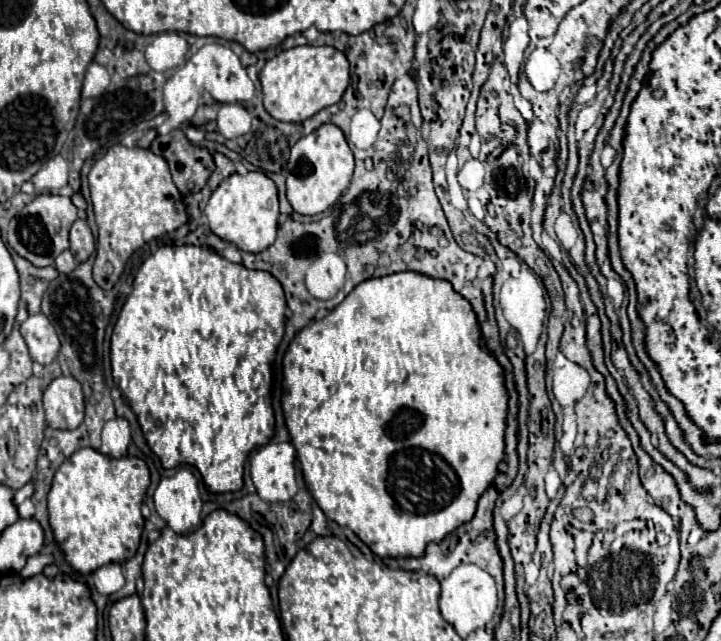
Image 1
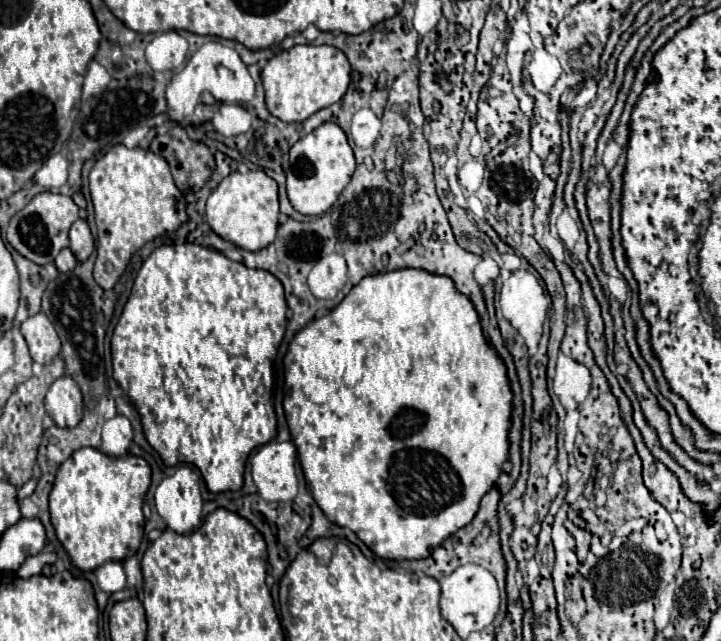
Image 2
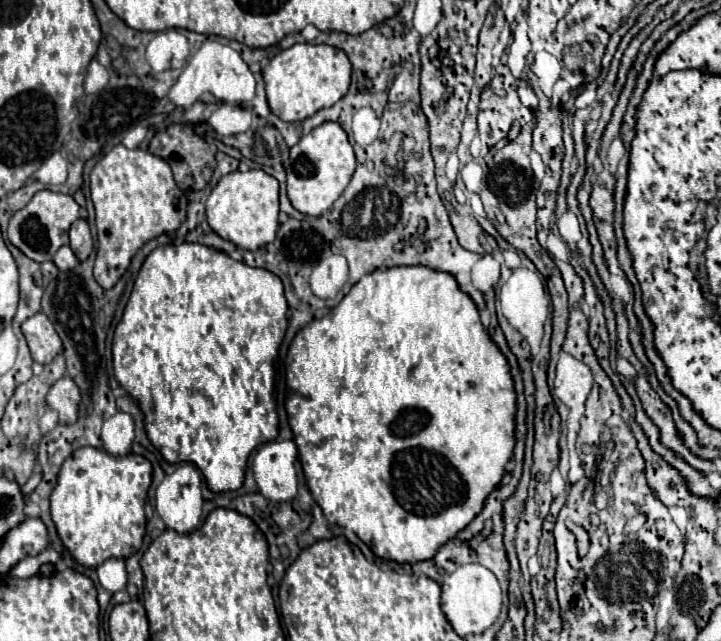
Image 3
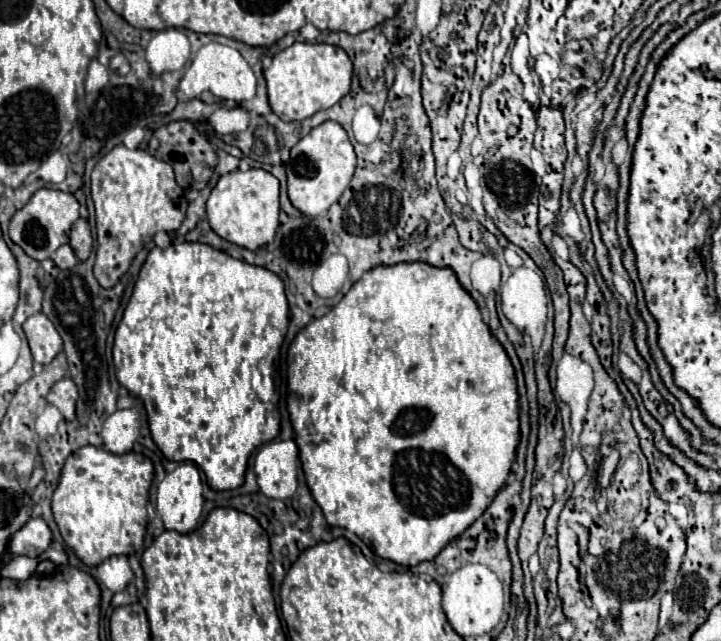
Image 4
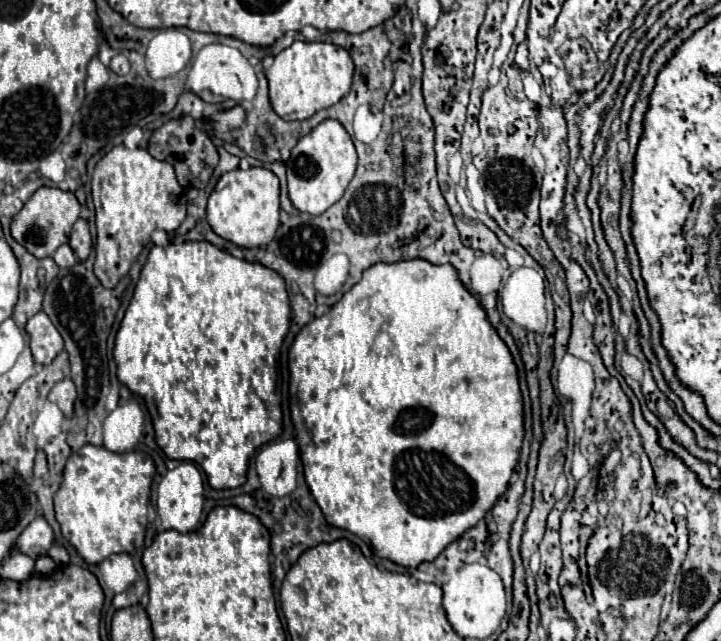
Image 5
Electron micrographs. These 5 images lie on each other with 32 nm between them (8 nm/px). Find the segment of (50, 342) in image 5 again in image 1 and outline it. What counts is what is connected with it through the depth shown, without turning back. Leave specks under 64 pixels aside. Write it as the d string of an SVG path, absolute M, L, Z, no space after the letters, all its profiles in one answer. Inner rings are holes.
M40 312L30 316L20 326L20 334L30 350L30 356L38 364L50 364L58 354L58 336L50 320Z

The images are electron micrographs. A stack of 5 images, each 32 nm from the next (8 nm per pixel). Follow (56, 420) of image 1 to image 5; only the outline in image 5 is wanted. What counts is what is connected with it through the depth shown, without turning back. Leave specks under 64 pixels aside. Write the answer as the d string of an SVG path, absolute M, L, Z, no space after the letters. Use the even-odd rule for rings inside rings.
M64 378L64 380L60 380L60 382L54 384L54 388L52 388L50 394L48 394L48 400L54 402L54 404L62 410L62 414L64 414L66 418L70 418L72 412L74 412L76 396L78 396L78 394L76 394L74 382L72 382L70 378Z

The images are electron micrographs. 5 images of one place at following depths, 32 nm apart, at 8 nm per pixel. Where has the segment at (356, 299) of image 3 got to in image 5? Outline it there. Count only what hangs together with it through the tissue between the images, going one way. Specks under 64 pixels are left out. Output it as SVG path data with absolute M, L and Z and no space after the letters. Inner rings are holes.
M400 260L394 264L374 264L364 270L360 282L356 282L332 310L306 324L294 338L288 350L290 386L296 400L290 400L292 422L296 428L296 442L300 446L300 458L306 474L306 484L324 512L330 526L350 530L380 558L390 558L400 566L418 566L420 562L432 562L452 540L462 536L468 528L486 516L496 498L504 494L510 474L518 462L522 446L522 394L518 388L518 374L514 360L506 344L498 338L496 330L486 320L486 314L476 298L460 284L456 270L450 264L434 266L426 260Z

